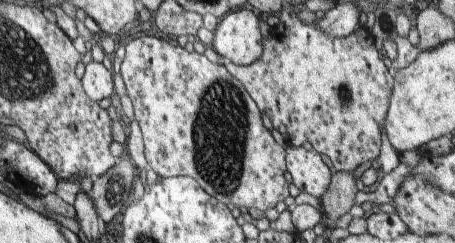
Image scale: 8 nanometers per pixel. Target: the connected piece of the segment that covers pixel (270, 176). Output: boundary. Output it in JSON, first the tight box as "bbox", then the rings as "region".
{"bbox":[121,34,290,210],"region":[[[143,34],[124,42],[125,56],[121,64],[121,76],[126,85],[126,92],[130,100],[132,101],[135,120],[141,128],[144,140],[144,154],[149,165],[148,168],[152,168],[156,172],[159,179],[177,177],[177,176],[189,176],[196,180],[196,182],[210,195],[224,202],[224,204],[234,204],[234,206],[240,206],[240,208],[256,208],[256,210],[268,210],[268,208],[274,208],[278,202],[282,202],[284,198],[290,196],[288,192],[289,183],[284,178],[284,172],[287,170],[286,164],[286,152],[280,144],[276,144],[276,140],[272,136],[272,132],[265,128],[262,124],[262,114],[260,109],[256,106],[256,102],[252,100],[252,97],[244,88],[244,85],[232,76],[228,69],[224,67],[224,64],[212,63],[205,55],[198,52],[188,52],[188,50],[174,46],[169,41],[156,38],[154,36],[147,36]]]}

